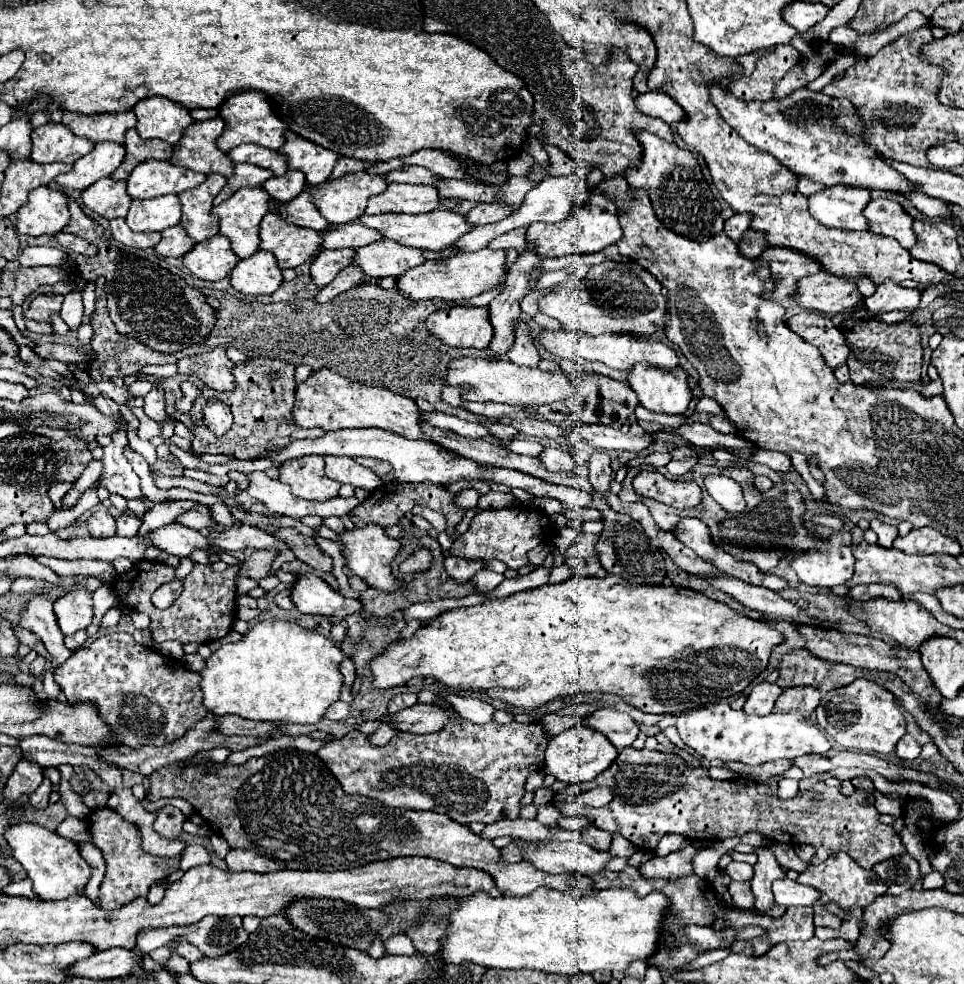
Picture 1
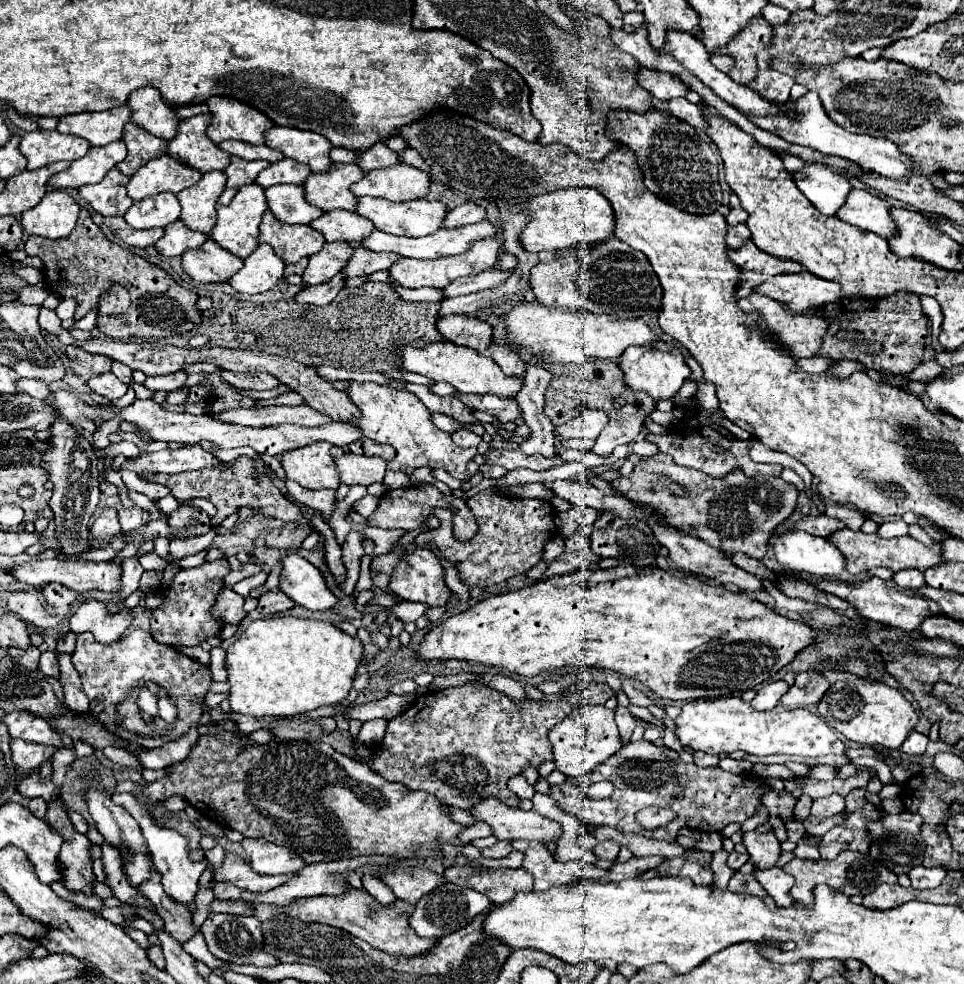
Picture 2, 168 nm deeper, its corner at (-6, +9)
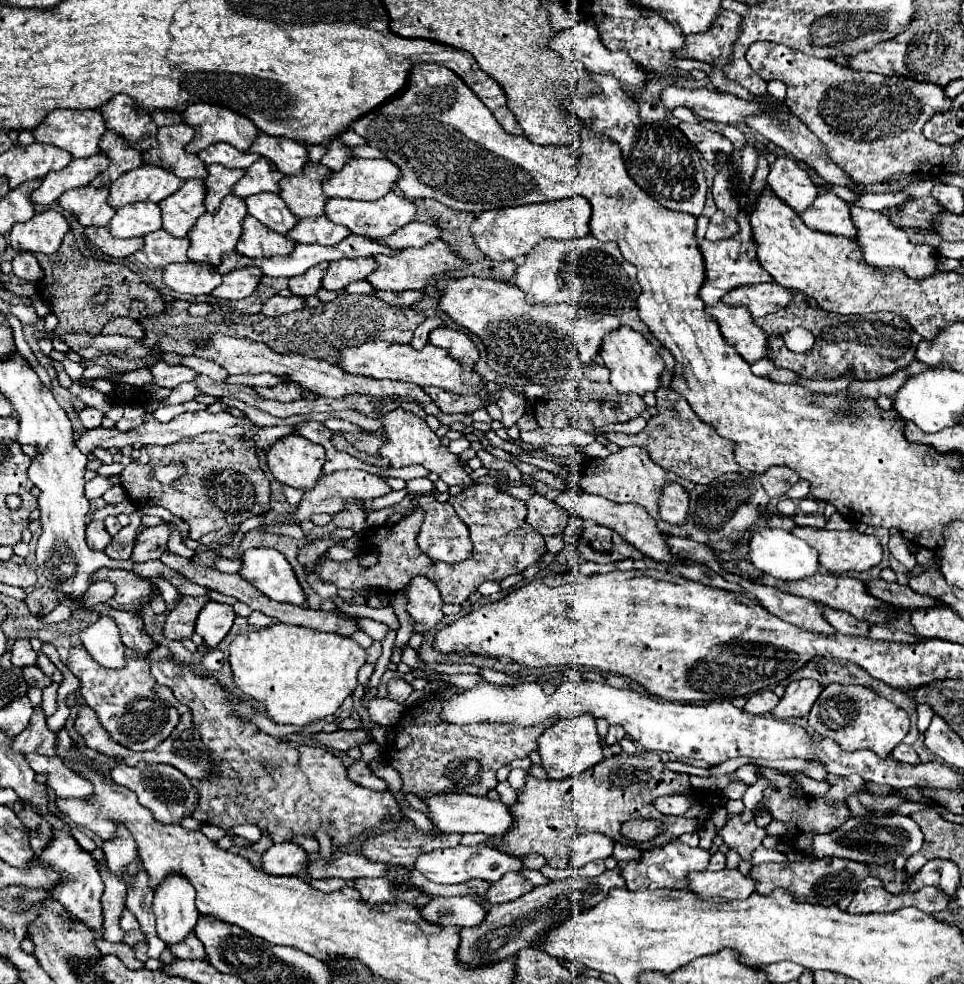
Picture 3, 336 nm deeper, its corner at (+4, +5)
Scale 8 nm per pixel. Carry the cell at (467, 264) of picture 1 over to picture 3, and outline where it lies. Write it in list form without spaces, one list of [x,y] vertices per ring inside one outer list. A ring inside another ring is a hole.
[[[443,239],[433,241],[431,245],[419,247],[419,249],[401,249],[397,255],[387,257],[387,255],[377,255],[375,261],[379,263],[379,267],[367,277],[367,281],[381,291],[409,291],[409,289],[423,289],[427,287],[427,283],[435,277],[441,275],[445,271],[451,269],[463,269],[467,265],[467,261],[463,257],[459,257],[455,251],[451,251],[451,245]]]

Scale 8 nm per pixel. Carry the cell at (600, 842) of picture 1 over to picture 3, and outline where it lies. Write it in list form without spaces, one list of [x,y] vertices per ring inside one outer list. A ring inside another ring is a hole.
[[[599,859],[599,861],[591,861],[591,863],[587,863],[585,867],[581,867],[581,869],[579,869],[579,875],[583,875],[583,877],[595,877],[595,875],[599,875],[601,871],[605,871],[605,863]]]

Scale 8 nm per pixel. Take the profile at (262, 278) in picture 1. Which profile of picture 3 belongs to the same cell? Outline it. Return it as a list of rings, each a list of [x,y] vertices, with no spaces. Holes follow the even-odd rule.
[[[257,267],[233,269],[233,273],[223,277],[223,283],[213,291],[213,295],[219,299],[245,299],[261,283],[261,277],[263,273]]]

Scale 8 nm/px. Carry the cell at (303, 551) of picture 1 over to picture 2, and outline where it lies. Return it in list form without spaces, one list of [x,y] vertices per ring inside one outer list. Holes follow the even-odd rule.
[[[237,457],[229,467],[205,467],[199,471],[185,473],[185,475],[149,475],[147,481],[165,485],[169,489],[169,493],[179,501],[179,505],[191,505],[189,501],[197,499],[197,497],[211,501],[217,507],[217,515],[211,517],[211,525],[219,525],[225,517],[233,515],[241,507],[257,509],[265,517],[275,517],[285,523],[295,521],[295,517],[301,517],[301,509],[281,495],[281,491],[273,485],[273,481],[269,477],[267,465],[259,459]]]

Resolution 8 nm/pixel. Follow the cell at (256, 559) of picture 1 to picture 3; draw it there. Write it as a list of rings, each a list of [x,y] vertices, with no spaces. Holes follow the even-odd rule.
[[[335,471],[335,473],[331,473],[331,475],[323,475],[323,477],[317,481],[317,485],[303,495],[301,503],[295,507],[295,513],[291,513],[291,519],[293,519],[293,523],[301,525],[305,519],[309,521],[313,515],[319,515],[319,513],[329,513],[329,515],[333,515],[333,513],[337,513],[337,511],[343,507],[343,503],[345,503],[347,499],[351,499],[351,497],[353,497],[353,499],[359,499],[359,501],[365,501],[365,499],[381,497],[381,495],[385,495],[385,493],[389,493],[389,491],[391,491],[391,489],[389,489],[389,487],[385,485],[385,481],[383,481],[381,477],[377,477],[377,475],[371,475],[371,473],[365,473],[365,471]]]

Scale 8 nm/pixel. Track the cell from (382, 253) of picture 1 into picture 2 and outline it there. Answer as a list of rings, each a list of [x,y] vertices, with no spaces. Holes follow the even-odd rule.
[[[359,249],[359,253],[353,253],[345,269],[341,271],[345,277],[357,277],[357,275],[371,275],[375,271],[387,271],[399,255],[395,253],[367,253],[365,249]]]

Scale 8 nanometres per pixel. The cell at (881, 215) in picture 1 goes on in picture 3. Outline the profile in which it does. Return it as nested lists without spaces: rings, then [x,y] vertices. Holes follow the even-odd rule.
[[[823,191],[813,201],[813,205],[805,213],[801,213],[801,219],[811,229],[833,235],[855,237],[857,229],[853,229],[853,219],[849,217],[849,211],[851,207],[847,205],[847,201],[839,199],[831,191]]]

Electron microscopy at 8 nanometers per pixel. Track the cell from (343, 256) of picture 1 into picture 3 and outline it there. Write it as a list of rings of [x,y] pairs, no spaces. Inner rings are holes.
[[[321,263],[315,265],[313,269],[307,269],[303,275],[297,275],[293,279],[289,279],[289,289],[293,295],[301,295],[301,297],[309,297],[309,295],[317,295],[321,289],[321,281],[325,275],[325,269],[329,267],[329,263]]]

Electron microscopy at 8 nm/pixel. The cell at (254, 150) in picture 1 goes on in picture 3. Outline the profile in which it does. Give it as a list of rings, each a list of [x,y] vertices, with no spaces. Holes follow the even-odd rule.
[[[217,143],[217,145],[209,145],[207,149],[203,149],[201,153],[197,153],[199,159],[205,163],[205,165],[211,165],[211,163],[219,163],[223,167],[229,167],[229,169],[247,169],[251,167],[257,157],[249,151],[239,151],[235,149],[233,145],[229,143]]]

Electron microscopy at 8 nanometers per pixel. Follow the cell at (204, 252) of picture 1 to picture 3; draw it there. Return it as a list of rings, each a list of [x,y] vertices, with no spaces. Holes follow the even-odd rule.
[[[173,263],[163,271],[163,281],[177,293],[185,295],[209,295],[215,287],[221,285],[223,275],[217,273],[215,265],[205,263]]]

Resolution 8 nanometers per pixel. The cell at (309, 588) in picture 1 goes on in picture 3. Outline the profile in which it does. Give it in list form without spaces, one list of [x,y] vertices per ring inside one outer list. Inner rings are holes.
[[[257,547],[245,551],[241,561],[243,569],[239,575],[255,585],[263,595],[279,603],[305,605],[307,595],[283,553],[267,547]]]

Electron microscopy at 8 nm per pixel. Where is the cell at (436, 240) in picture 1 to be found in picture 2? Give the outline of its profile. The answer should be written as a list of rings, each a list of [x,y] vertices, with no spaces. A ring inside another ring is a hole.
[[[359,197],[355,213],[361,217],[367,217],[375,229],[391,235],[409,235],[409,237],[423,237],[427,233],[435,233],[441,223],[443,215],[447,215],[447,207],[441,201],[427,201],[427,199],[413,199],[403,203],[393,203],[387,199],[375,199],[375,197]]]

